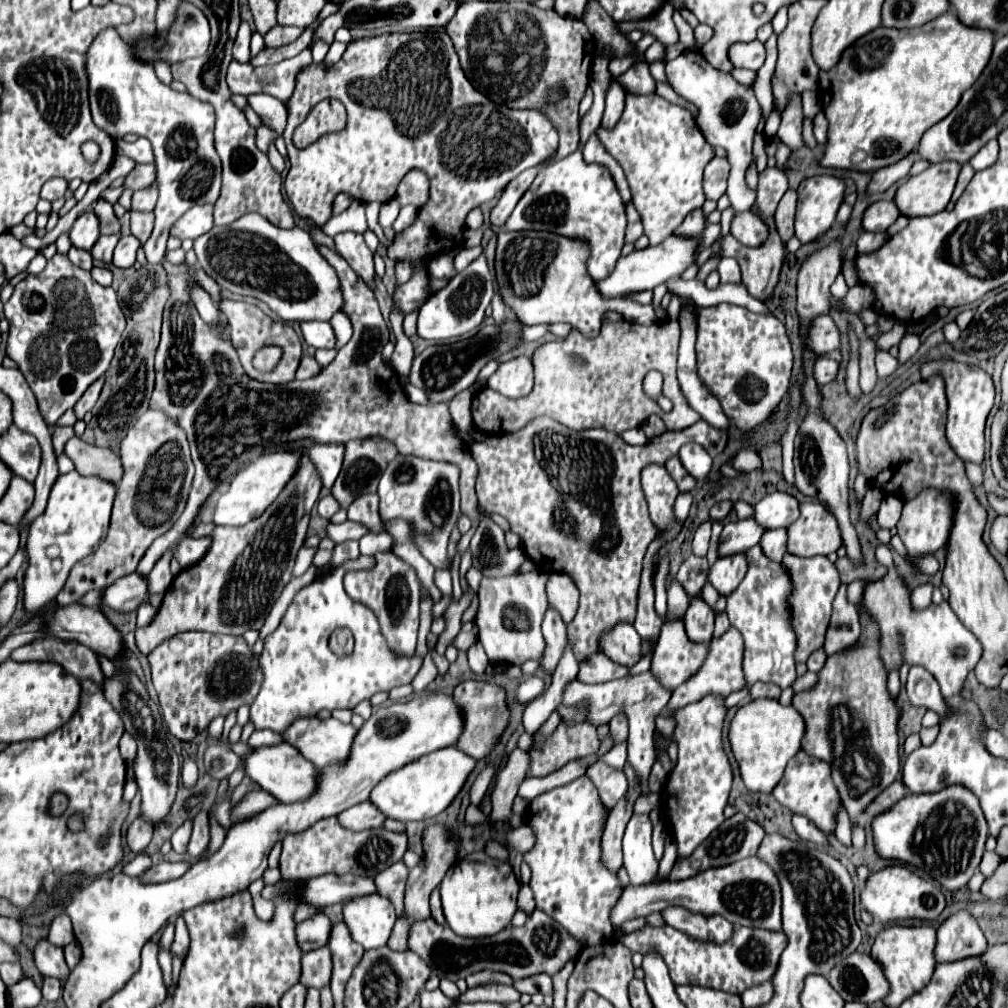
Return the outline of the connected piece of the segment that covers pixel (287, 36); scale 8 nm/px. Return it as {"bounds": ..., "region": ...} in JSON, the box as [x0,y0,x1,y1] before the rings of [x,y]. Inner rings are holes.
{"bounds":[265,26,305,48],"region":[[[275,26],[271,28],[271,32],[267,32],[265,38],[265,46],[268,48],[279,48],[296,40],[305,28],[298,28],[294,26]]]}

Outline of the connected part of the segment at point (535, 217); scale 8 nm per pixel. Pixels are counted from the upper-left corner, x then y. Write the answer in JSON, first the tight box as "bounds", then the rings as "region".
{"bounds":[507,150,625,280],"region":[[[581,150],[543,164],[507,220],[507,230],[547,230],[587,242],[591,250],[587,272],[593,280],[605,278],[615,268],[625,244],[625,226],[625,204],[611,172],[603,164],[587,164]]]}

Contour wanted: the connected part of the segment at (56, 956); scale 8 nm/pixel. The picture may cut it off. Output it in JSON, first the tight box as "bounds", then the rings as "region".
{"bounds":[35,940,69,982],"region":[[[43,940],[35,946],[35,964],[43,976],[53,976],[61,982],[65,982],[69,978],[69,968],[65,964],[63,950],[49,944],[47,940]]]}

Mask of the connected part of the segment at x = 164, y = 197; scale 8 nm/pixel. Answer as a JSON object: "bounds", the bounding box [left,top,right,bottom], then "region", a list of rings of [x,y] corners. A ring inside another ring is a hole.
{"bounds":[87,28,221,264],"region":[[[107,28],[95,38],[91,50],[87,54],[87,72],[89,72],[89,102],[91,114],[99,128],[107,130],[113,138],[121,138],[125,134],[137,134],[151,142],[157,166],[157,188],[159,188],[159,202],[155,206],[155,228],[147,244],[143,246],[147,262],[159,264],[165,256],[165,244],[169,238],[169,228],[175,220],[179,220],[191,206],[195,204],[215,204],[221,190],[221,162],[215,154],[213,146],[213,126],[215,126],[215,112],[207,102],[191,98],[187,92],[175,92],[171,86],[159,82],[153,72],[151,64],[145,64],[131,54],[129,44],[125,44],[113,28]]]}

